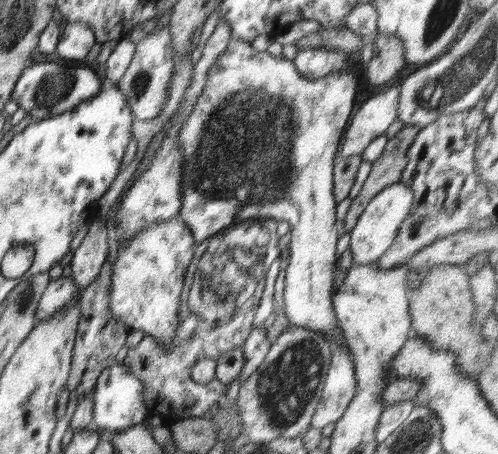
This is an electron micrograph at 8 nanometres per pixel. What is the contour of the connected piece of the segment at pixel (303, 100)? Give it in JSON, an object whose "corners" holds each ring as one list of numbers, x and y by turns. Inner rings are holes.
{"corners":[[231,38,222,56,210,67,204,90,190,116,182,123,176,139,183,161,183,201,179,217,193,233,194,245,208,242,219,230,230,229,241,222,261,223,263,219,274,218,274,210,262,206,266,198,270,198,270,202,284,202,282,214,288,216,278,218,277,222,296,218,290,220,292,239,290,249,284,254,290,260,283,293,285,315,290,325,322,333,330,344,338,343,348,352,331,299,335,287,333,272,339,257,333,164,340,140,345,135,346,123,352,116,357,82,355,73,348,69,319,79,306,78,298,72,293,61,257,51,241,38]]}

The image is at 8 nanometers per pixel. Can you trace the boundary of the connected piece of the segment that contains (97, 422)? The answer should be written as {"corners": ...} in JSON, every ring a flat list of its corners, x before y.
{"corners":[[114,364,106,367,97,378,96,388,92,395,93,417,91,428,93,430,115,430,124,432,131,426,141,423,148,417,148,410,144,402,144,384,137,376,129,373,125,364]]}

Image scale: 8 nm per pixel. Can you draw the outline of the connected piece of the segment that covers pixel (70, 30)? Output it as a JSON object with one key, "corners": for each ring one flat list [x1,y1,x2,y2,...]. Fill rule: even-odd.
{"corners":[[80,22,67,23,55,51,66,59,85,58,94,44,95,34,89,26]]}

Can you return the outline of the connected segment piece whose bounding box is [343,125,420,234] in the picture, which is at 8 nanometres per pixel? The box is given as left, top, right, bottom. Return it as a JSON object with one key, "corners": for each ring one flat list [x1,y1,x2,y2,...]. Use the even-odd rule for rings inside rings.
{"corners":[[411,125,405,127,387,141,384,153,378,160,371,162,371,172,362,191,354,198,351,207,345,216,344,234,349,233,357,223,358,217,367,207,367,203,376,194,382,193,384,188,398,183,407,165,407,153,414,139,419,134,420,128]]}

